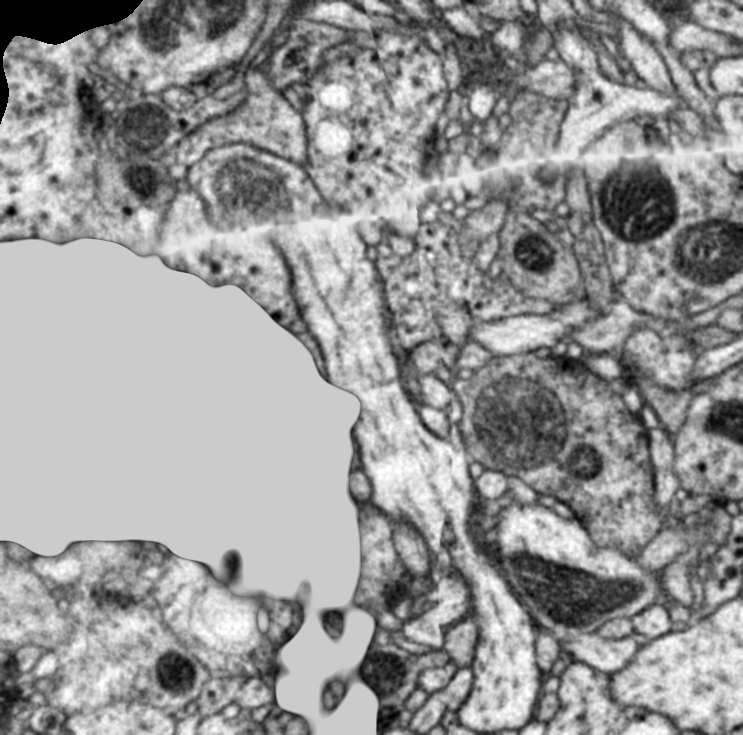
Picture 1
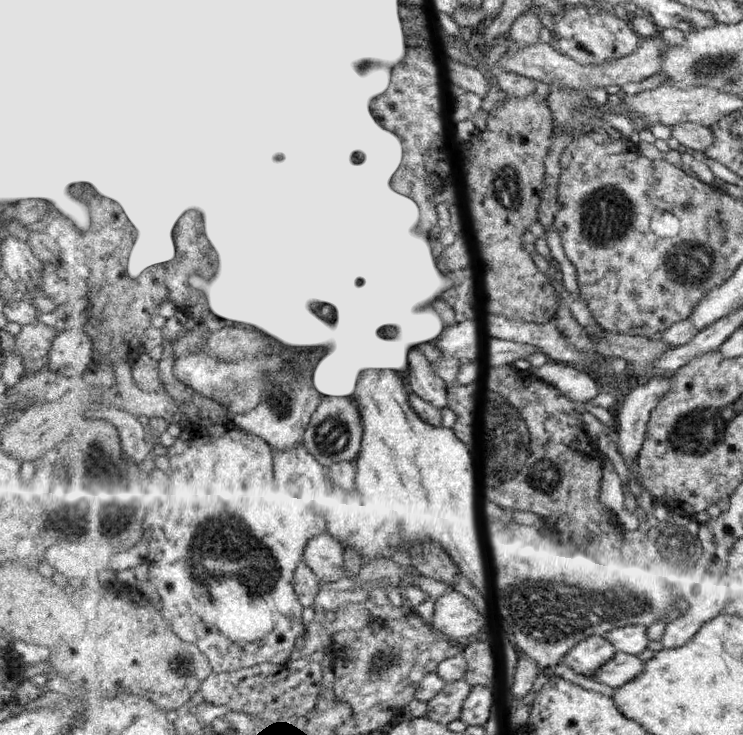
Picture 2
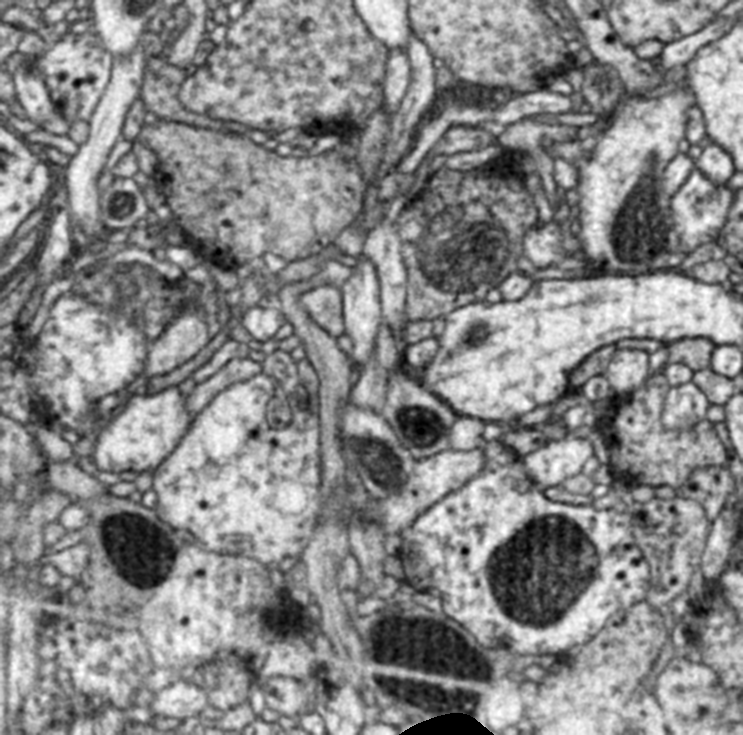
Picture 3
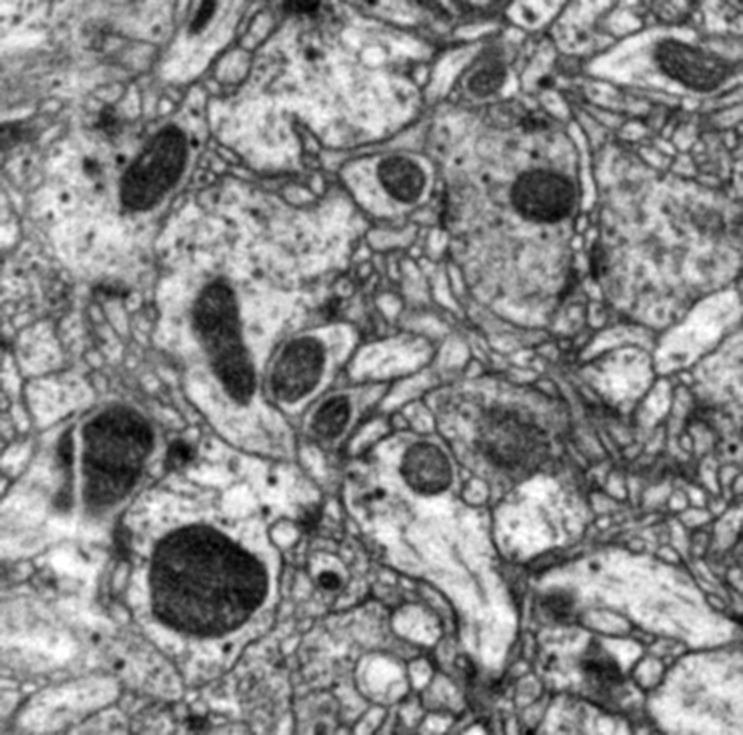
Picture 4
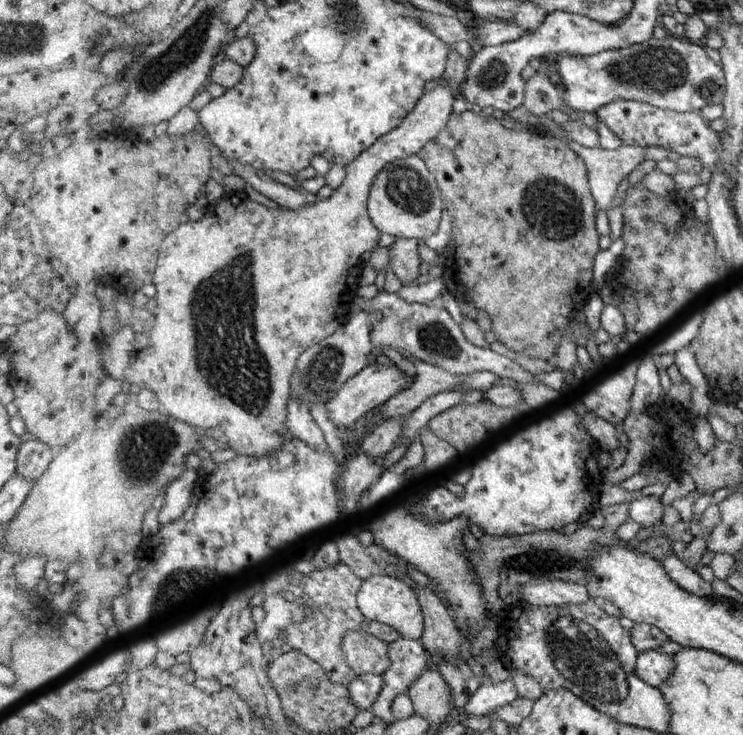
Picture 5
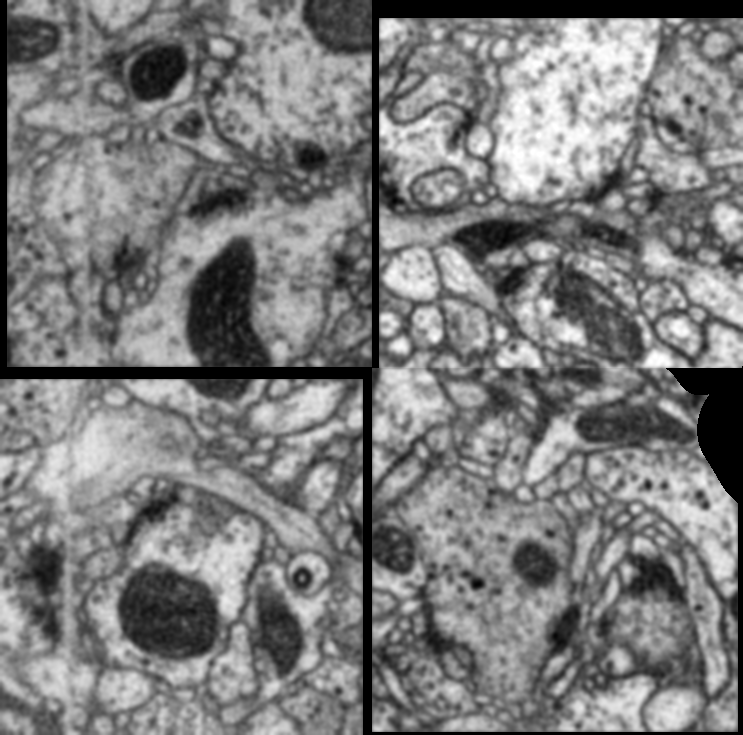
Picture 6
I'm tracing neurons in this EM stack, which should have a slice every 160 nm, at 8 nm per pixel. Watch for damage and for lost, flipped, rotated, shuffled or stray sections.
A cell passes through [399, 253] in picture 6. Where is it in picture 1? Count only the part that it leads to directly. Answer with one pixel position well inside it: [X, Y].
[450, 600]

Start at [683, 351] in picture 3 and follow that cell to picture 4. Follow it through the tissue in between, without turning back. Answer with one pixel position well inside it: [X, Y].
[443, 694]

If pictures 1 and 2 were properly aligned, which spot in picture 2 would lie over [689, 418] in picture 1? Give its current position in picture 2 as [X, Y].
[657, 430]

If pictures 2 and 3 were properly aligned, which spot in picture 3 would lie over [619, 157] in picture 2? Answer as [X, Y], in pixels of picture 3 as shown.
[214, 61]

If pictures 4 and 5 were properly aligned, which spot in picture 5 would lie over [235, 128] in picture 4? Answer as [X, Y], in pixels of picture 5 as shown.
[240, 135]

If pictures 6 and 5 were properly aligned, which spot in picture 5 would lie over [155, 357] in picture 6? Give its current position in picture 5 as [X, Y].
[157, 372]

